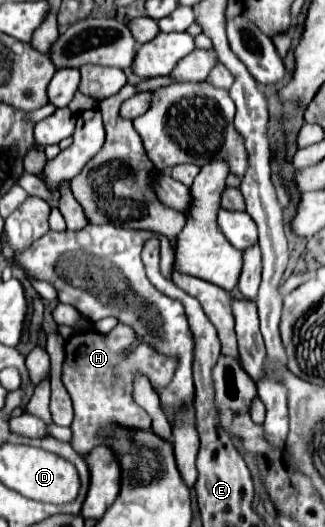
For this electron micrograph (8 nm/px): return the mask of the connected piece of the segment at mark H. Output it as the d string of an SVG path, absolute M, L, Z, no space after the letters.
M118 324L110 334L102 336L98 332L80 332L66 342L66 360L62 366L62 382L74 404L74 422L72 422L72 448L78 454L88 454L94 446L98 446L96 430L104 424L118 422L130 428L150 428L148 414L134 402L132 398L132 374L142 372L150 378L152 386L164 386L172 380L172 372L176 368L176 360L170 360L150 346L140 344L134 346L132 328Z

